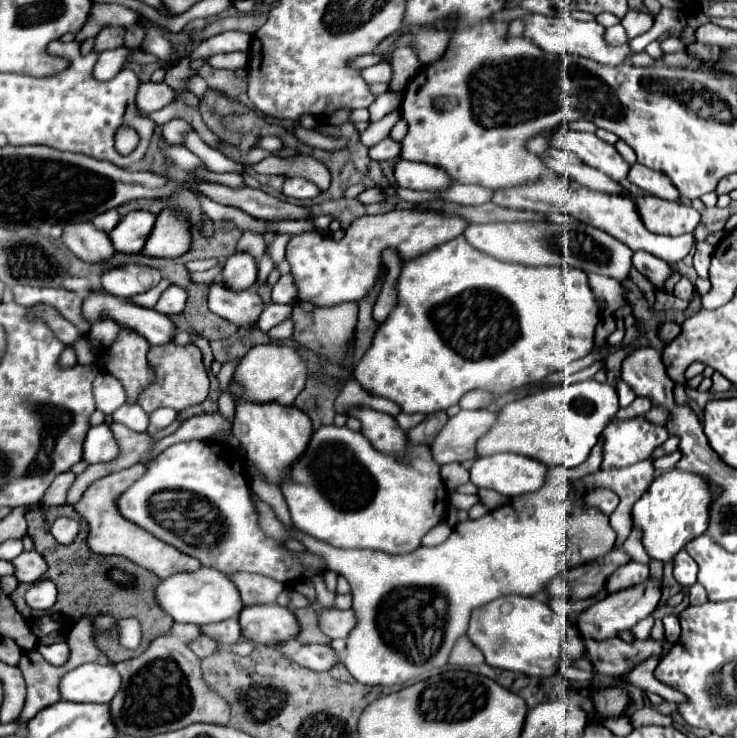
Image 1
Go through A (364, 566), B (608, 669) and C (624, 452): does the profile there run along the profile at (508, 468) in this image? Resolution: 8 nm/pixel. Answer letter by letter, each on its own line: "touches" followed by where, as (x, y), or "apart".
A: touches (532, 491)
B: apart
C: apart

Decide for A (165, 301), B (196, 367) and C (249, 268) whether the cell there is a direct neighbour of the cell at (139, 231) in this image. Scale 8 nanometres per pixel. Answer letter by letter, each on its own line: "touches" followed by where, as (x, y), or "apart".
A: apart
B: apart
C: apart

